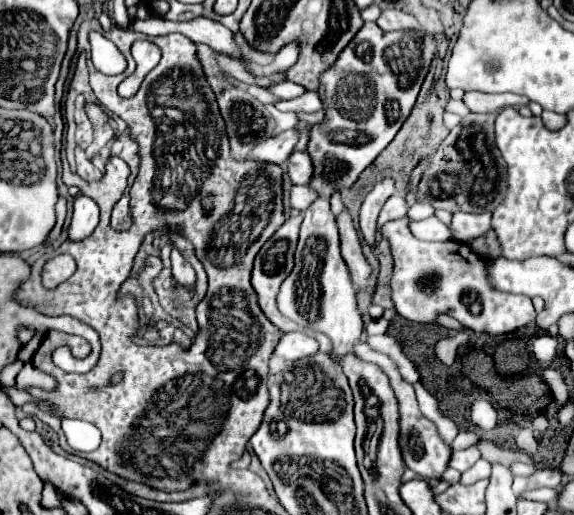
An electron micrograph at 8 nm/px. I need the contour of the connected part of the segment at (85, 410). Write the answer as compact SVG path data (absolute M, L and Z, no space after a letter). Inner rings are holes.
M112 29L110 33L104 33L104 35L108 35L108 39L110 39L110 41L122 51L122 55L128 59L128 69L126 69L122 75L108 77L108 75L100 75L98 71L94 71L92 63L88 61L90 85L92 85L92 89L94 89L98 101L104 103L112 113L116 113L116 115L130 127L130 137L138 143L140 171L138 171L138 183L132 185L132 201L130 201L132 215L134 215L134 223L132 223L132 229L130 229L130 231L122 231L122 233L120 233L120 231L114 231L114 229L110 227L110 211L112 211L112 207L114 207L116 201L118 201L116 183L106 183L104 177L98 179L98 181L84 181L78 173L72 173L70 167L64 167L62 181L64 181L68 187L70 187L70 185L80 187L82 195L88 195L88 197L92 197L92 199L98 203L98 207L100 207L100 223L98 223L96 231L94 231L88 239L84 239L84 241L80 241L80 243L68 243L68 241L64 241L60 247L54 249L54 253L70 253L70 255L74 257L74 261L76 261L76 273L74 273L68 281L60 283L56 289L44 289L44 287L42 287L42 283L40 283L40 271L42 271L42 265L50 259L50 253L44 253L44 255L32 265L32 273L30 273L28 281L24 281L24 283L18 287L18 291L16 291L16 301L20 301L22 305L34 307L34 309L40 311L40 313L72 315L74 319L86 323L88 327L92 327L92 329L100 335L102 351L100 351L100 359L98 359L98 363L96 363L96 367L94 367L92 371L82 373L82 375L78 375L78 373L64 373L64 371L60 371L60 369L52 363L50 353L52 353L54 345L50 345L50 343L46 341L44 347L40 347L38 353L34 355L32 365L34 365L34 367L40 367L40 371L48 371L50 375L56 375L56 379L60 379L60 395L44 395L44 391L40 391L40 389L36 389L36 387L30 387L30 389L26 389L26 391L28 391L34 399L40 399L40 401L46 401L46 403L64 403L62 413L56 413L56 411L42 411L36 403L24 403L22 409L24 409L26 415L30 415L30 417L34 415L34 417L38 417L40 421L44 421L46 425L50 425L50 427L58 433L60 447L62 447L66 453L72 453L72 455L84 457L84 459L88 459L88 461L94 461L94 463L98 463L102 469L106 469L106 471L110 471L110 473L116 473L118 477L124 477L124 479L136 481L136 483L146 483L146 485L150 485L150 487L156 489L156 491L164 491L164 493L186 491L186 489L190 489L190 487L196 485L196 483L216 481L218 475L222 475L222 473L230 467L232 461L238 461L238 459L242 457L250 435L260 427L260 421L262 421L262 415L264 415L264 407L268 407L268 387L266 387L268 359L270 359L270 355L272 355L272 351L274 351L274 347L276 347L276 343L278 343L278 339L280 339L282 333L280 333L280 331L264 317L264 313L260 311L260 307L258 307L258 303L256 303L256 293L252 291L252 285L250 285L250 271L252 271L252 261L254 261L256 253L260 251L260 247L262 247L262 245L274 235L274 231L284 223L284 217L282 217L282 169L276 167L276 165L268 165L268 163L252 163L252 161L240 161L240 163L238 163L238 161L232 159L230 147L228 147L228 137L226 137L226 131L224 131L224 121L222 121L220 111L218 111L218 105L216 105L216 97L212 95L212 89L208 87L208 83L206 83L206 79L204 79L204 73L200 71L200 63L198 63L198 59L196 59L194 43L192 43L188 37L184 37L184 35L180 35L180 33L162 35L162 37L150 37L150 41L154 41L154 43L162 49L162 59L160 59L160 63L150 71L150 75L144 79L144 83L142 83L142 87L140 87L140 91L138 91L138 95L134 95L132 99L120 99L118 93L116 93L116 87L118 87L118 83L128 77L136 67L136 63L130 53L132 43L138 41L138 39L146 39L146 35L132 35L132 31L120 31L120 29ZM184 121L196 123L196 131L174 131L174 127L176 127L176 125L182 125ZM158 135L160 135L160 145L156 145L156 149L154 149L154 141L156 141ZM156 153L160 155L160 165L158 165ZM206 195L208 195L208 197L210 197L210 195L214 197L214 205L212 205L212 211L210 211L208 215L204 215L204 209L202 209L202 199L204 199ZM160 229L176 229L178 233L182 233L182 235L194 245L196 257L200 259L200 263L204 265L204 269L206 269L206 273L208 273L208 293L206 293L206 297L200 301L200 305L198 305L198 309L196 309L196 317L198 317L200 331L198 331L194 343L190 345L190 349L186 349L186 351L184 351L180 345L168 345L168 347L140 347L140 345L134 345L134 343L130 341L130 337L136 333L136 309L128 309L128 307L132 305L132 299L130 299L130 297L124 297L124 299L120 299L120 301L116 299L116 291L118 291L118 287L128 279L128 275L130 275L130 271L132 271L132 265L134 265L134 257L136 257L136 253L138 253L138 249L140 249L144 237L146 237L148 233L154 233L154 231L160 231ZM116 373L124 373L124 377L122 377L122 381L112 383L112 377L114 377ZM62 417L68 417L68 419L82 419L82 421L88 421L88 423L96 425L96 427L102 431L102 445L100 445L96 451L92 451L92 453L80 453L80 451L70 449L70 445L66 443L66 437L64 437L64 433L62 433L62 429L60 429Z

